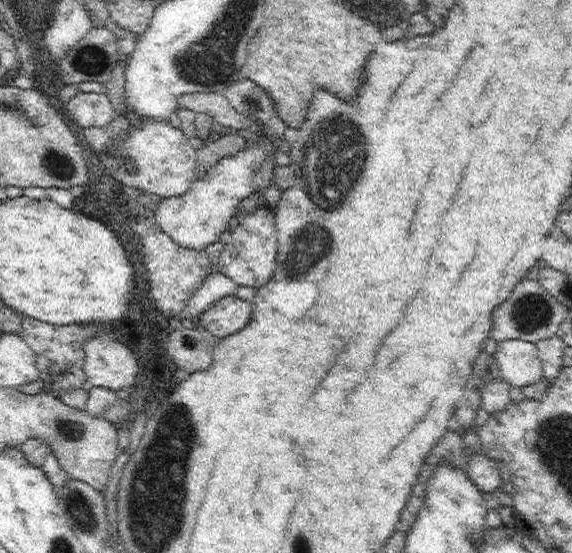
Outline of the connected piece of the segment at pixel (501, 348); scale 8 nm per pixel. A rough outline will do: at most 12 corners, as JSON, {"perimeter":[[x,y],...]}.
{"perimeter":[[506,341],[495,354],[500,380],[525,389],[545,378],[535,344]]}

